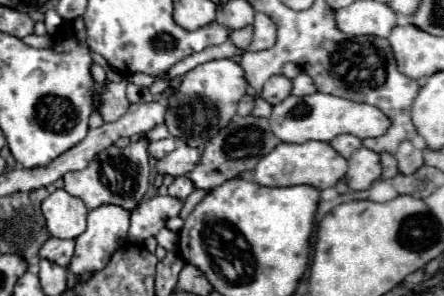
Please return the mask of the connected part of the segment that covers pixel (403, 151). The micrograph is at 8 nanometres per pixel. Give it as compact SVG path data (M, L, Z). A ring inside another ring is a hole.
M403 141L395 153L395 159L399 163L399 171L403 175L411 175L423 165L423 153L413 147L411 141Z

